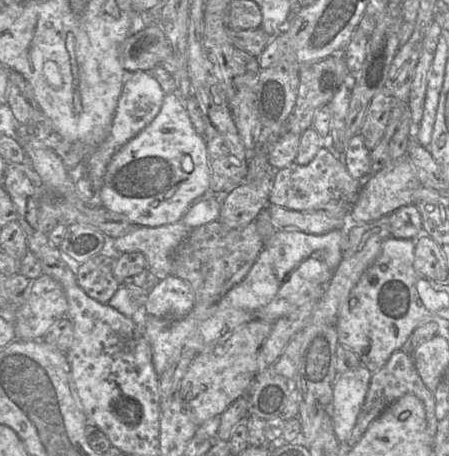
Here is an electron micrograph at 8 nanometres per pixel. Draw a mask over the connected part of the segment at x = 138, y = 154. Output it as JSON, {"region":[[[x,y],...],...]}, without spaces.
{"region":[[[177,93],[165,94],[154,120],[110,160],[97,202],[123,214],[137,226],[159,227],[181,221],[194,201],[210,189],[210,167],[204,136],[198,134]]]}

